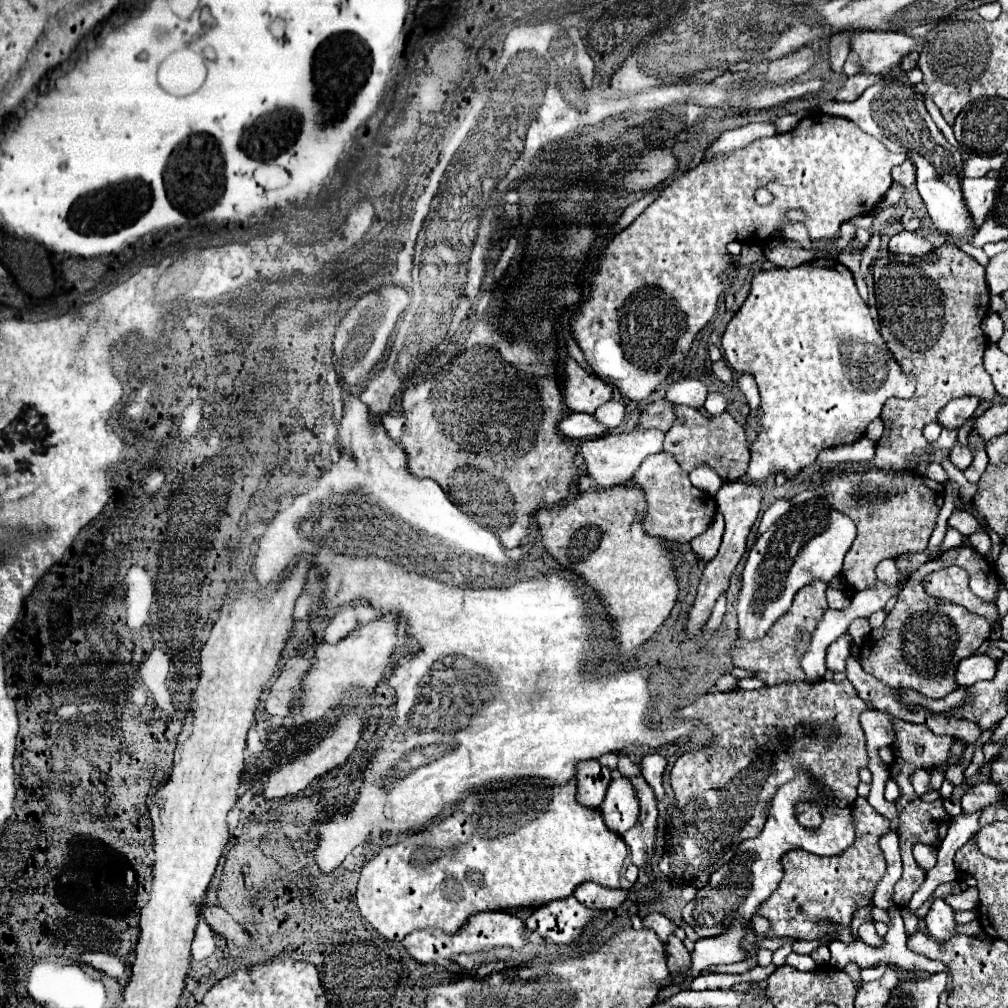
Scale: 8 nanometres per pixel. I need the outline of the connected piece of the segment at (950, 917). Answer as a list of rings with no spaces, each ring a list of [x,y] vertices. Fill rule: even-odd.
[[[935,899],[926,920],[926,926],[930,930],[930,934],[944,942],[949,940],[955,935],[966,935],[976,937],[981,931],[982,927],[979,921],[972,921],[964,925],[957,925],[954,922],[954,910],[944,902],[942,899]]]

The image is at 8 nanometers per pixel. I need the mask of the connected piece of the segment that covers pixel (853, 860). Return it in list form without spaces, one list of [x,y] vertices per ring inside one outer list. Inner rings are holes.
[[[856,798],[852,804],[852,812],[856,818],[856,844],[844,850],[838,856],[816,856],[804,850],[790,850],[782,856],[784,864],[784,880],[776,888],[780,896],[768,896],[764,904],[760,904],[760,914],[766,916],[772,924],[772,934],[768,938],[780,936],[794,936],[798,940],[816,940],[826,936],[826,924],[836,922],[842,928],[830,930],[838,940],[852,942],[854,936],[850,932],[850,918],[852,914],[868,906],[872,902],[872,892],[876,882],[884,876],[886,860],[880,852],[878,840],[882,834],[890,830],[890,820],[880,816],[866,798]],[[824,920],[826,924],[818,924]]]

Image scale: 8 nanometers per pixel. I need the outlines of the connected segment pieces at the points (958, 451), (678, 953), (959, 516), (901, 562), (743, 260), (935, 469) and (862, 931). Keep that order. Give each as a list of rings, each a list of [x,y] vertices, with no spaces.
[[[958,442],[954,444],[952,452],[950,452],[950,462],[958,468],[958,470],[966,470],[972,462],[972,446],[960,446]]]
[[[670,936],[670,942],[668,942],[668,968],[670,968],[670,972],[678,974],[690,966],[692,966],[692,958],[690,958],[690,952],[686,950],[684,942],[680,942],[676,936]]]
[[[962,510],[962,512],[952,514],[952,516],[950,516],[950,520],[948,520],[948,526],[954,526],[954,528],[956,528],[956,530],[960,530],[964,536],[970,536],[970,534],[980,532],[980,530],[988,532],[988,528],[986,528],[986,526],[982,526],[982,524],[974,518],[974,514],[970,514],[968,510]]]
[[[924,550],[924,552],[918,552],[918,554],[906,554],[902,558],[896,560],[898,568],[900,568],[900,578],[906,578],[908,574],[912,574],[914,570],[918,570],[924,562],[928,560],[934,560],[938,554],[930,554],[930,550]]]
[[[744,244],[740,258],[734,260],[734,262],[746,266],[746,264],[754,264],[754,262],[766,262],[766,256],[764,256],[764,252],[762,252],[760,246],[756,246],[756,244]]]
[[[926,460],[926,462],[920,462],[918,466],[918,474],[930,478],[930,480],[936,480],[938,483],[945,483],[948,480],[947,474],[940,462],[934,462],[934,460]]]
[[[872,922],[862,924],[862,926],[858,928],[858,936],[860,936],[860,940],[864,940],[864,942],[870,944],[870,946],[884,946],[884,936],[876,934]]]

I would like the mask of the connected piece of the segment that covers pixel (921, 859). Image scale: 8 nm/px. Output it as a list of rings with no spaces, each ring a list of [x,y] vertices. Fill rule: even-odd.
[[[916,844],[914,846],[914,858],[924,870],[930,870],[936,864],[936,848],[930,848],[930,846],[924,846],[924,844]]]

